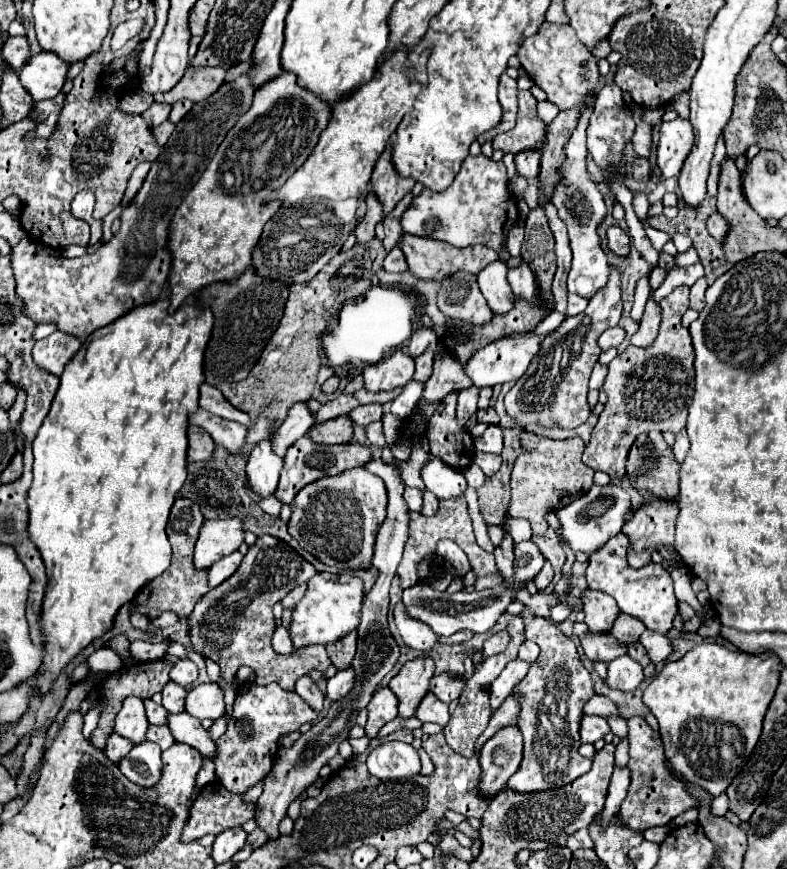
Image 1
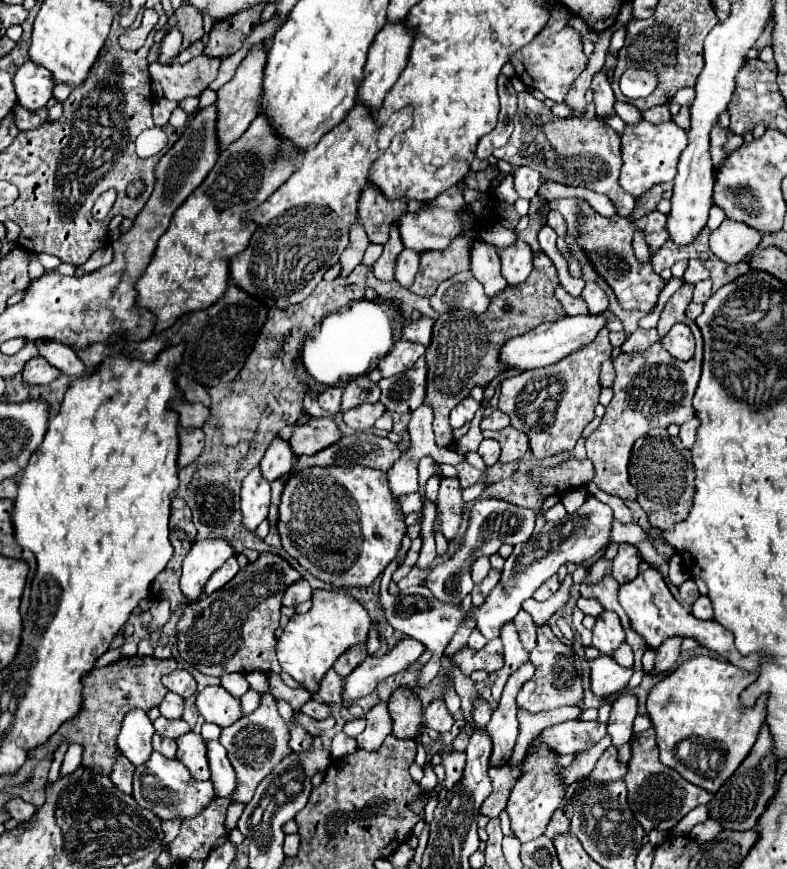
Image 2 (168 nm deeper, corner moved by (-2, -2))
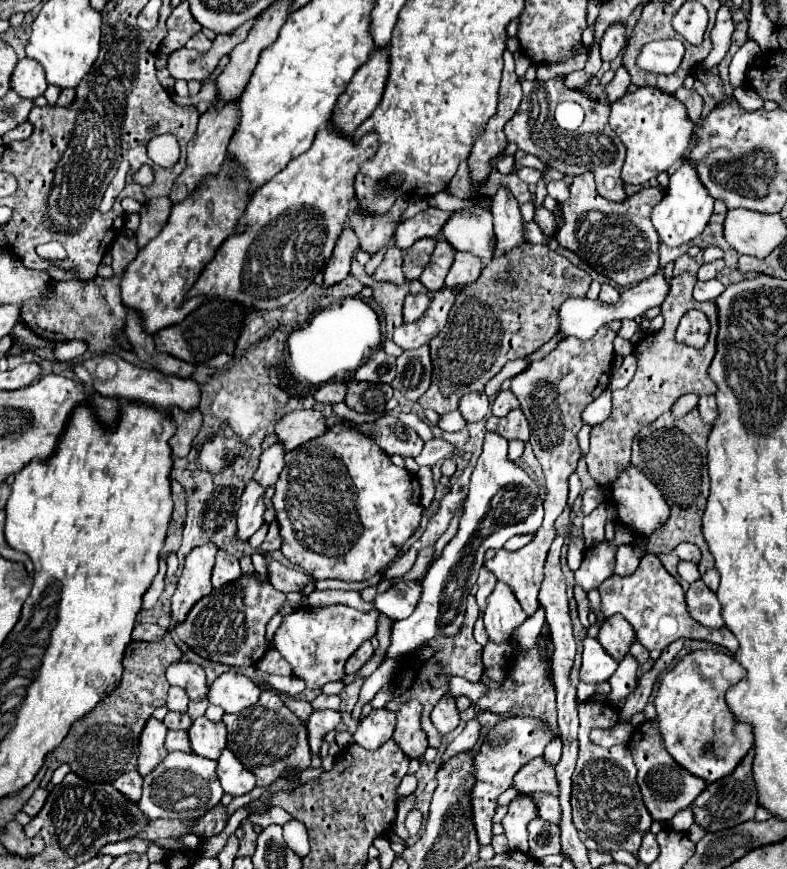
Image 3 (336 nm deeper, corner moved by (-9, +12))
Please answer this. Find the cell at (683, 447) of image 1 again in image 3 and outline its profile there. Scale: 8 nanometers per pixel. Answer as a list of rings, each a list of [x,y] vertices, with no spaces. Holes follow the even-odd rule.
[[[702,396],[698,402],[700,408],[700,416],[704,422],[714,422],[718,416],[718,408],[716,408],[716,396]]]

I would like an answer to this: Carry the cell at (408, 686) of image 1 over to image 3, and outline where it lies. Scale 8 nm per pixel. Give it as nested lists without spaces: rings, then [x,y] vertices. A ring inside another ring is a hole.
[[[408,702],[398,710],[398,724],[394,730],[392,740],[406,752],[410,760],[420,760],[428,748],[426,734],[420,728],[420,714],[422,714],[422,704],[418,702]]]

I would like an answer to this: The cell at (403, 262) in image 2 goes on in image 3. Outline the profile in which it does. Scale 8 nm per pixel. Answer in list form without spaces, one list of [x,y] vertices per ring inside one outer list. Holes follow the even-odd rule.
[[[422,238],[418,242],[414,242],[414,246],[410,250],[404,250],[402,252],[402,258],[404,258],[404,276],[408,280],[414,280],[414,278],[420,278],[424,266],[428,264],[432,252],[434,252],[434,246],[436,246],[438,238]]]

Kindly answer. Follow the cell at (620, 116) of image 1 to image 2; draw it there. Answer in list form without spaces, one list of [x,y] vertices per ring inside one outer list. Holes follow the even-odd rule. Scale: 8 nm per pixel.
[[[601,70],[595,80],[591,82],[591,90],[593,90],[593,104],[595,104],[595,112],[597,112],[597,118],[599,120],[605,120],[605,118],[611,118],[615,116],[615,94],[611,90],[611,84],[607,80],[607,74],[605,70]]]

